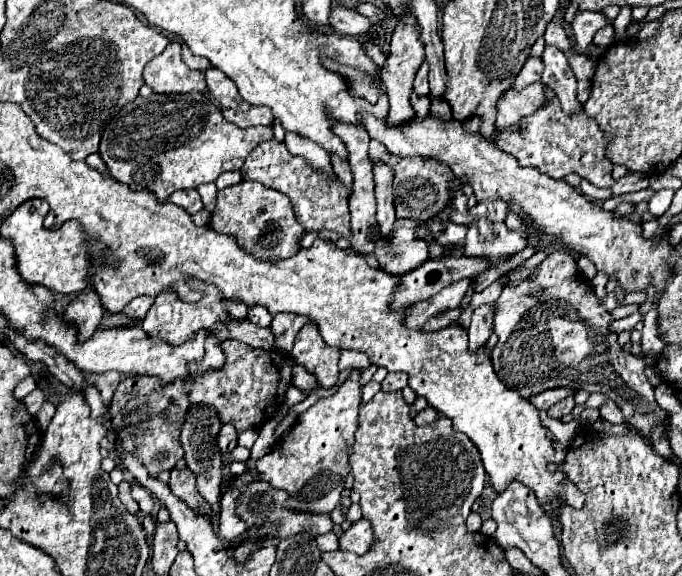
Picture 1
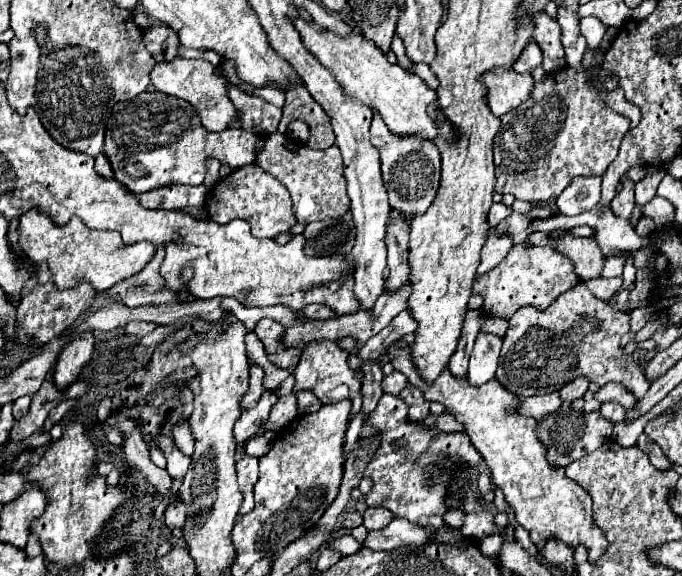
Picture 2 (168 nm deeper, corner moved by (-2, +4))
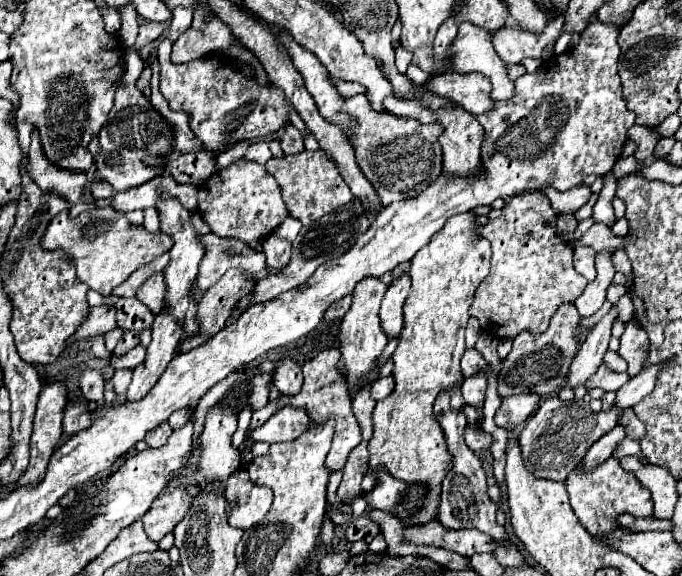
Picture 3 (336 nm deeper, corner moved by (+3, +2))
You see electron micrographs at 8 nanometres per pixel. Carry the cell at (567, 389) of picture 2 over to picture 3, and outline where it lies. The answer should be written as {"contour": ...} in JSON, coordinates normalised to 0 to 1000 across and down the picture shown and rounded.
{"contour":[[[897,528],[894,542],[859,580],[839,635],[836,635],[836,649],[833,649],[833,670],[845,674],[848,667],[859,663],[880,635],[886,615],[891,611],[891,594],[897,587],[897,563],[906,552],[906,538],[903,528]]]}

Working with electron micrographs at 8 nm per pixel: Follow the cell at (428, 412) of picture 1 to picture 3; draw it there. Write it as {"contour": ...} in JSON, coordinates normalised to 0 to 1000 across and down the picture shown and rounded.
{"contour":[[[689,740],[683,743],[680,764],[683,764],[683,771],[689,774],[689,781],[695,781],[695,785],[718,781],[718,774],[721,774],[721,753],[716,753],[716,750],[710,750],[710,747],[689,743]]]}

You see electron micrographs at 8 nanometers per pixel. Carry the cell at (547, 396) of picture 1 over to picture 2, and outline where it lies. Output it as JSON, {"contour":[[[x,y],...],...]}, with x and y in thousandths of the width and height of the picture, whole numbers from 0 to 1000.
{"contour":[[[817,681],[793,684],[793,688],[776,688],[776,691],[767,691],[761,719],[779,722],[784,729],[796,729],[802,719],[814,715],[820,705],[823,705],[823,694],[820,694]]]}

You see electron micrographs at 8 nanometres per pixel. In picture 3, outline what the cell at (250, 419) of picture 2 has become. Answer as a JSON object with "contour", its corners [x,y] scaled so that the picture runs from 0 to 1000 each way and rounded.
{"contour":[[[416,705],[408,719],[402,719],[387,740],[367,750],[367,764],[372,767],[431,767],[440,753],[455,743],[457,729],[446,708]]]}

